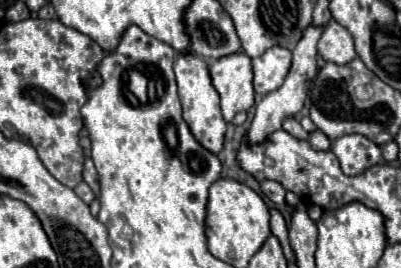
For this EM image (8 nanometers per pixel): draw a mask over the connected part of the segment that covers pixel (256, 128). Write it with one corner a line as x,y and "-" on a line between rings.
309,26
305,30
305,36
297,42
295,50
293,50
293,66
283,82
283,86
279,86
277,90
269,92
259,104
257,104
257,110
255,110
255,116
253,116
253,122
247,130
247,144
263,144
273,132
281,130
281,124
283,120
287,118
293,118
297,112
301,112
303,104
305,104
305,98
307,98
307,90
311,86
311,80
315,78
317,74
317,40
321,36
323,28
315,28
315,26

